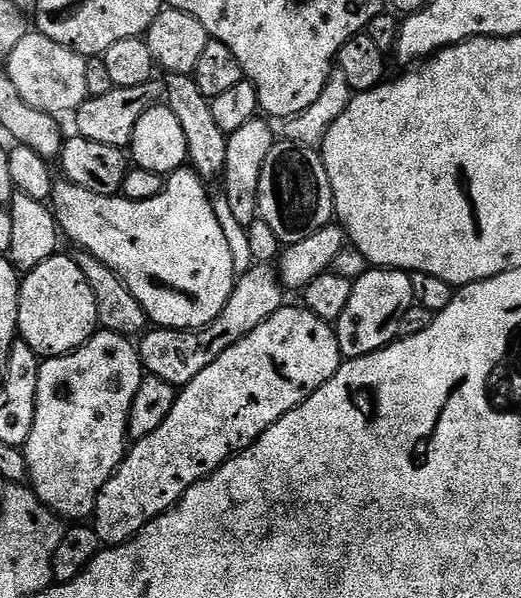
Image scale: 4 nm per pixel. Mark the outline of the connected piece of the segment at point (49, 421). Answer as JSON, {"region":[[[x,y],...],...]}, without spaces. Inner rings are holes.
{"region":[[[103,329],[97,330],[91,339],[86,340],[77,351],[71,351],[68,355],[59,355],[56,359],[44,359],[38,373],[38,401],[34,413],[34,433],[30,433],[30,441],[22,448],[26,461],[28,462],[28,479],[33,491],[38,498],[45,503],[56,515],[64,521],[84,521],[93,514],[96,509],[96,495],[110,481],[110,477],[118,469],[118,465],[126,454],[129,446],[128,418],[130,417],[130,405],[134,405],[134,393],[138,393],[138,385],[142,385],[146,372],[137,344],[129,336],[110,333]]]}

